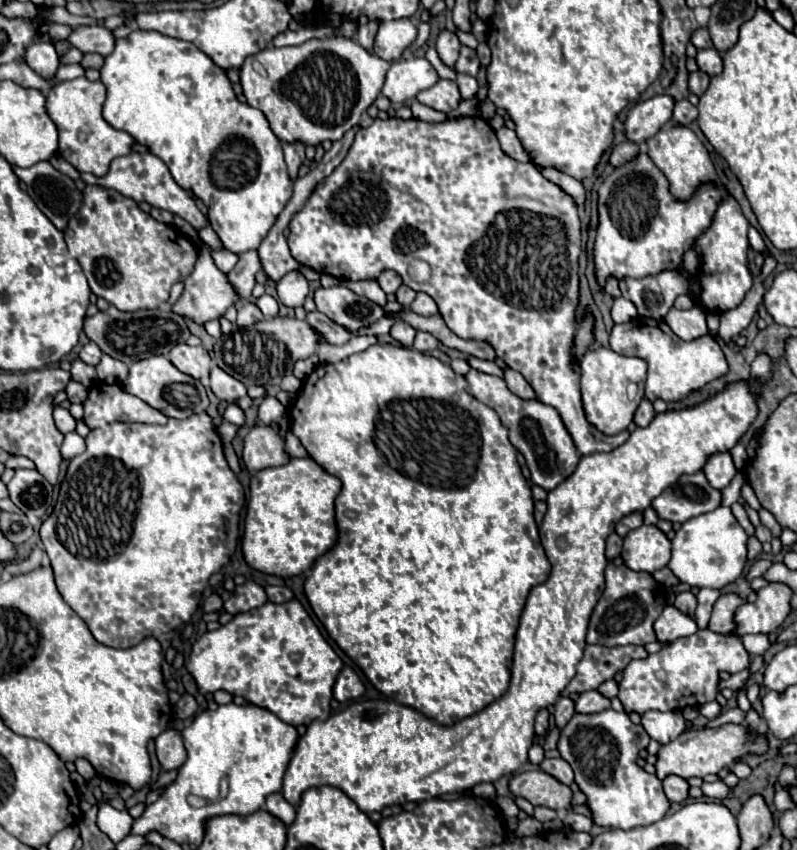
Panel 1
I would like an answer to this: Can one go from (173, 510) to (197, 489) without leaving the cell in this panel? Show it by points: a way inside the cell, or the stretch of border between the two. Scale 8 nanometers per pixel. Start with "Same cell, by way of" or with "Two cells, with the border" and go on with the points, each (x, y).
Same cell, by way of (194, 512)

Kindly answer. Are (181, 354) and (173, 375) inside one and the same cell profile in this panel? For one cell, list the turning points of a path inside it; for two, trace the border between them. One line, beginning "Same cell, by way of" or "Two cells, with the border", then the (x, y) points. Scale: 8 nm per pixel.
Two cells, with the border (168, 357), (175, 368), (205, 385)

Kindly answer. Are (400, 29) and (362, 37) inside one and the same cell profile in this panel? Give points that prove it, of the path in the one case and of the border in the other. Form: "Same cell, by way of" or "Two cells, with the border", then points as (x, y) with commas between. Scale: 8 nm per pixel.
Two cells, with the border (374, 54), (373, 48), (375, 43), (375, 36), (378, 27), (380, 26), (379, 22)

